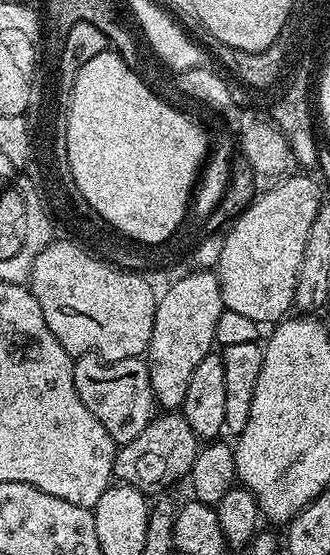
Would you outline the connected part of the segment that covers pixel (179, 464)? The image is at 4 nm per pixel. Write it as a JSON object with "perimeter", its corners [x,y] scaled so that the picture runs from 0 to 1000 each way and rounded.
{"perimeter":[[[488,742],[409,786],[358,809],[342,838],[342,858],[358,870],[406,876],[445,894],[476,894],[485,883],[524,876],[536,867],[570,863],[597,827],[603,791],[545,742]]]}

